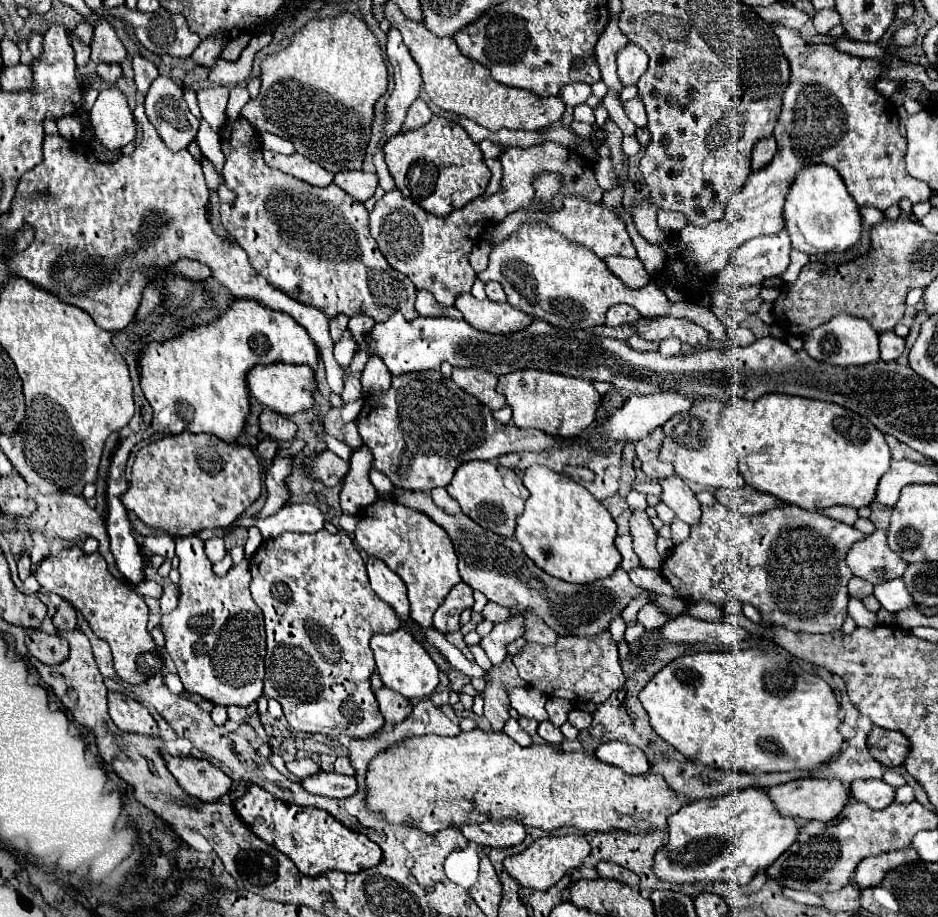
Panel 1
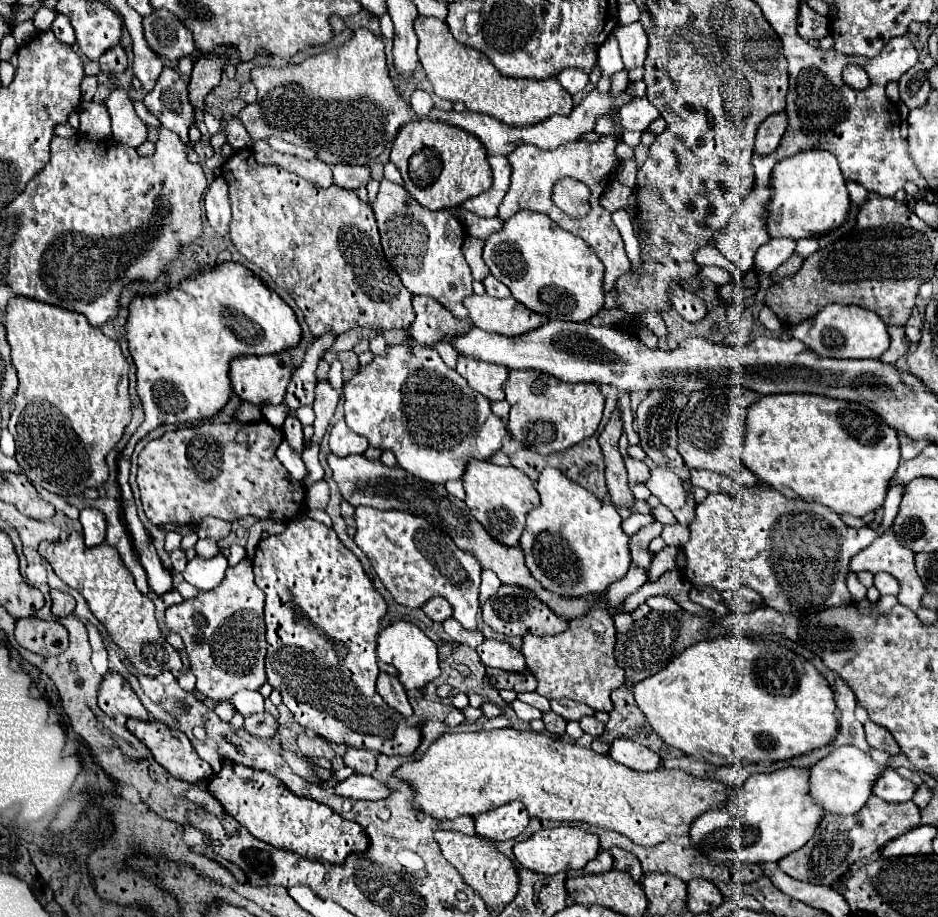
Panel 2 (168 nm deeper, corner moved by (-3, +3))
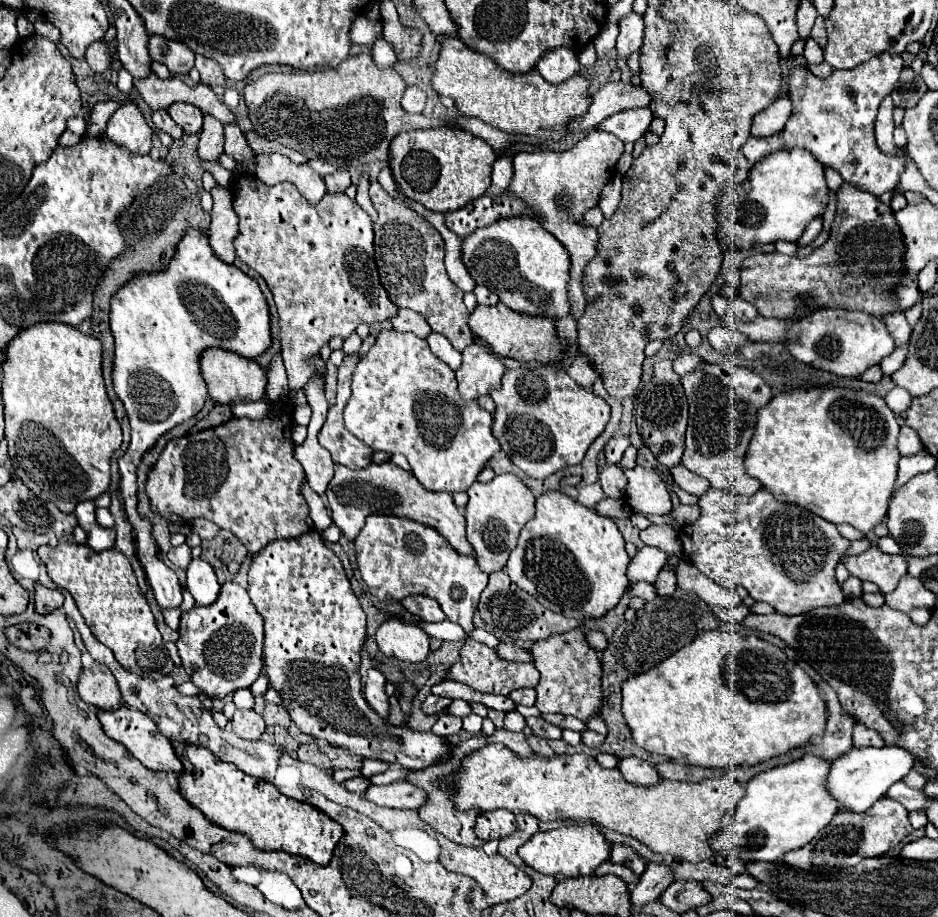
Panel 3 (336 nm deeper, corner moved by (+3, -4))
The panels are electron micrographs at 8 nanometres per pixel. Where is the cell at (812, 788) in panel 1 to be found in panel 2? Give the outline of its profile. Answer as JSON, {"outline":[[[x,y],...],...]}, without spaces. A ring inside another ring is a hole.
{"outline":[[[852,745],[838,747],[826,759],[810,767],[810,795],[828,815],[854,815],[872,795],[872,783],[884,769],[886,765],[878,765],[870,755],[854,749]]]}

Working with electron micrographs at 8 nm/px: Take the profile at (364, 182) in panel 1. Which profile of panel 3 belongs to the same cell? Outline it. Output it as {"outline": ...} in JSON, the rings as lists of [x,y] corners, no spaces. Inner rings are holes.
{"outline":[[[338,170],[338,172],[330,174],[330,176],[326,176],[324,182],[326,182],[326,190],[328,190],[330,194],[344,192],[344,190],[350,186],[350,174],[348,174],[346,170]]]}

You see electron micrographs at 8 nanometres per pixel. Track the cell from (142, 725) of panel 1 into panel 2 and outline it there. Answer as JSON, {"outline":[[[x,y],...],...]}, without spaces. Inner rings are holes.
{"outline":[[[108,671],[104,675],[98,695],[100,695],[98,697],[100,709],[106,711],[110,717],[124,715],[126,719],[130,719],[130,717],[142,719],[142,721],[152,719],[150,713],[146,711],[146,707],[142,705],[142,701],[136,697],[132,687],[128,685],[128,681],[114,671]]]}

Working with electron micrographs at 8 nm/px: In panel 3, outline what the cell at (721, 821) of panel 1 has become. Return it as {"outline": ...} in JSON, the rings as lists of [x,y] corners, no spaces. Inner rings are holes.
{"outline":[[[804,754],[790,764],[756,774],[746,786],[746,794],[738,804],[734,822],[712,838],[712,850],[726,852],[732,844],[732,850],[740,858],[772,862],[790,850],[806,846],[840,810],[838,800],[826,788],[828,770],[830,762],[826,758]]]}

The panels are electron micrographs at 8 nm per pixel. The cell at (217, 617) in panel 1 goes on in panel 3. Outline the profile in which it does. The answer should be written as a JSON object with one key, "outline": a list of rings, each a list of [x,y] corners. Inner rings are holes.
{"outline":[[[226,582],[222,586],[222,592],[212,606],[194,606],[188,612],[182,612],[180,620],[180,638],[176,642],[182,666],[186,672],[192,672],[192,682],[210,698],[224,698],[230,692],[236,692],[240,688],[250,688],[250,684],[260,676],[262,672],[262,640],[264,640],[264,628],[262,628],[262,616],[250,602],[250,596],[244,588],[238,584]],[[192,664],[198,666],[198,670],[192,670]]]}

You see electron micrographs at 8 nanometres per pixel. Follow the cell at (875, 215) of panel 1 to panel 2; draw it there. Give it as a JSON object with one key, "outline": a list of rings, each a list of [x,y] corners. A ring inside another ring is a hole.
{"outline":[[[848,181],[848,193],[850,193],[850,199],[856,203],[856,205],[864,205],[866,199],[868,199],[868,189],[864,189],[862,185],[854,183],[854,181]]]}

